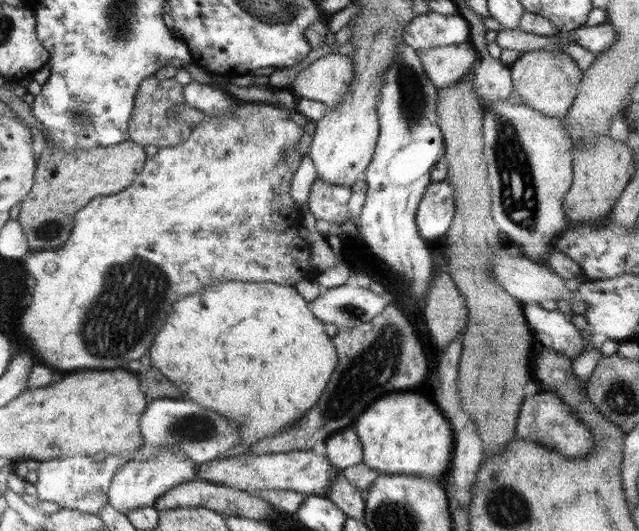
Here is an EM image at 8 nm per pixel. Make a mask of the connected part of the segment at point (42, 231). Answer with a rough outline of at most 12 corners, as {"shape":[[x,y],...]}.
{"shape":[[46,140],[18,222],[30,251],[68,240],[75,214],[128,188],[145,146],[64,152]]}

